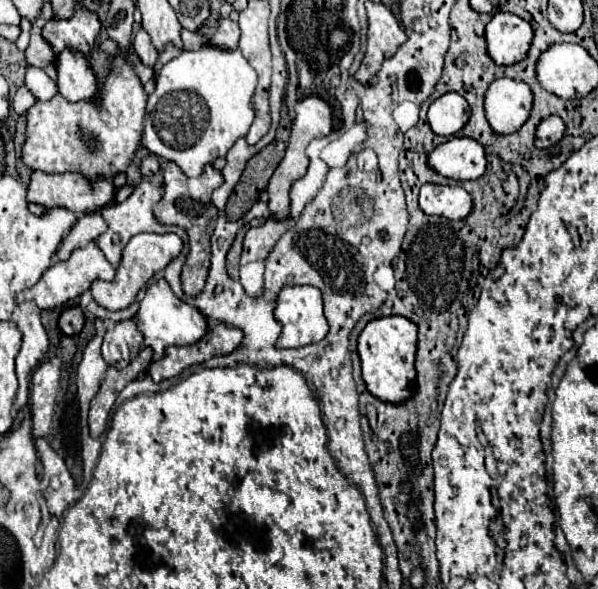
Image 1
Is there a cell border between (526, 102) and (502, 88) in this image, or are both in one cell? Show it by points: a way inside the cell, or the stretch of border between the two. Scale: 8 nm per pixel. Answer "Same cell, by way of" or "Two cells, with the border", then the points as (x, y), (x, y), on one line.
Same cell, by way of (526, 101)

